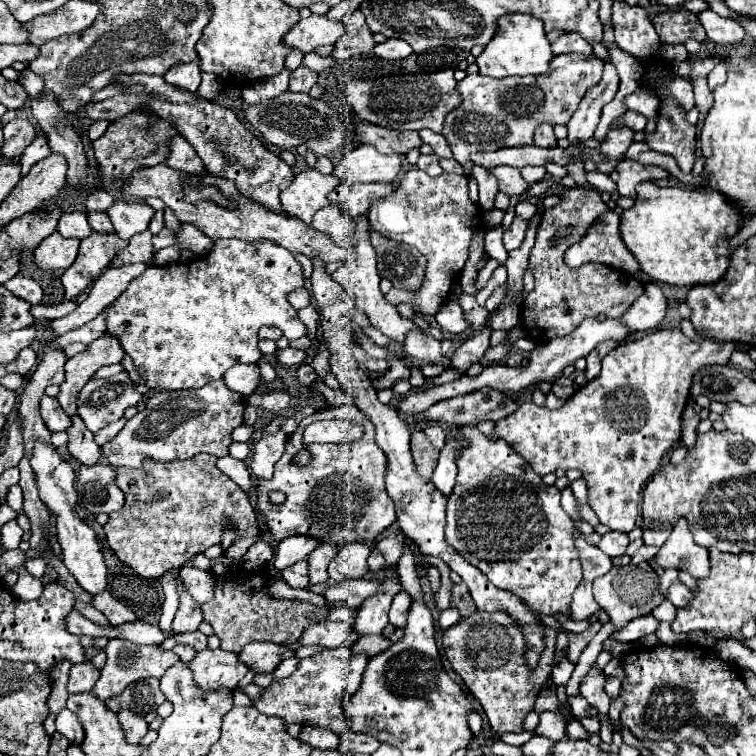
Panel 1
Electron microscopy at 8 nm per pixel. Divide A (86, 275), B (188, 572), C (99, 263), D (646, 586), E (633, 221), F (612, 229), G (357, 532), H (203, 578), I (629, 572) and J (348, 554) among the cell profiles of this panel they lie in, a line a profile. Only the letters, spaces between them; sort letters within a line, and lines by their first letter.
A C
B H
D I
E
F
G
J

